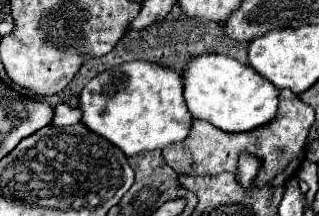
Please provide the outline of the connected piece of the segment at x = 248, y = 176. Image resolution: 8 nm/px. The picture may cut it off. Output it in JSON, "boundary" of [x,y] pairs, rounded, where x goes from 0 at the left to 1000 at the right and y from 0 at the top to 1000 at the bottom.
{"boundary":[[[752,708],[746,782],[740,782],[740,847],[759,866],[796,866],[796,829],[809,810],[815,755],[821,755],[821,736],[809,736],[803,718]]]}

